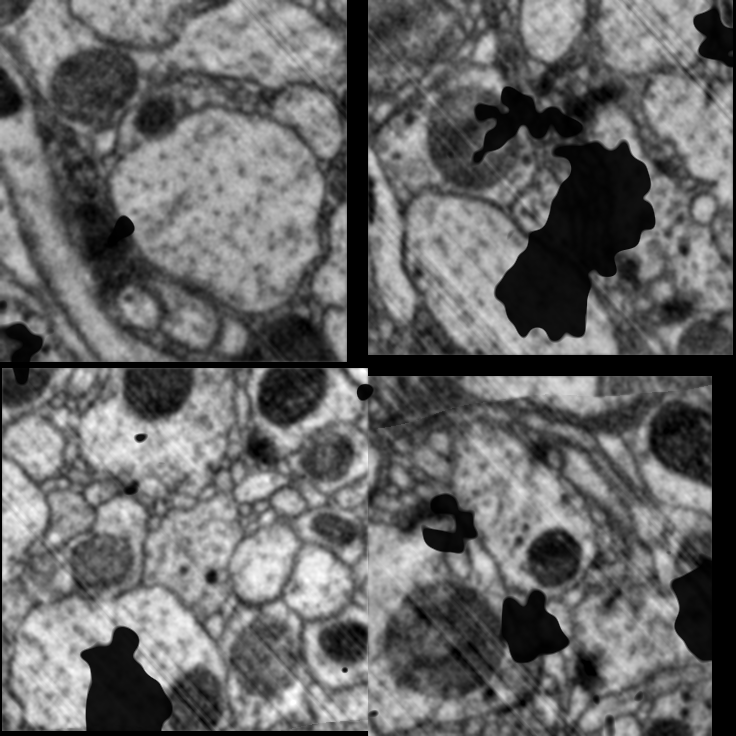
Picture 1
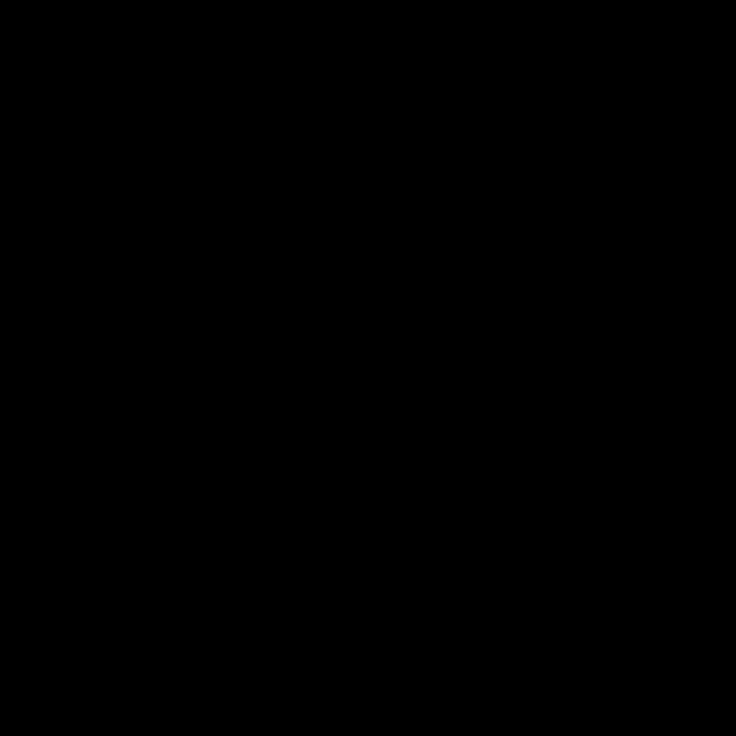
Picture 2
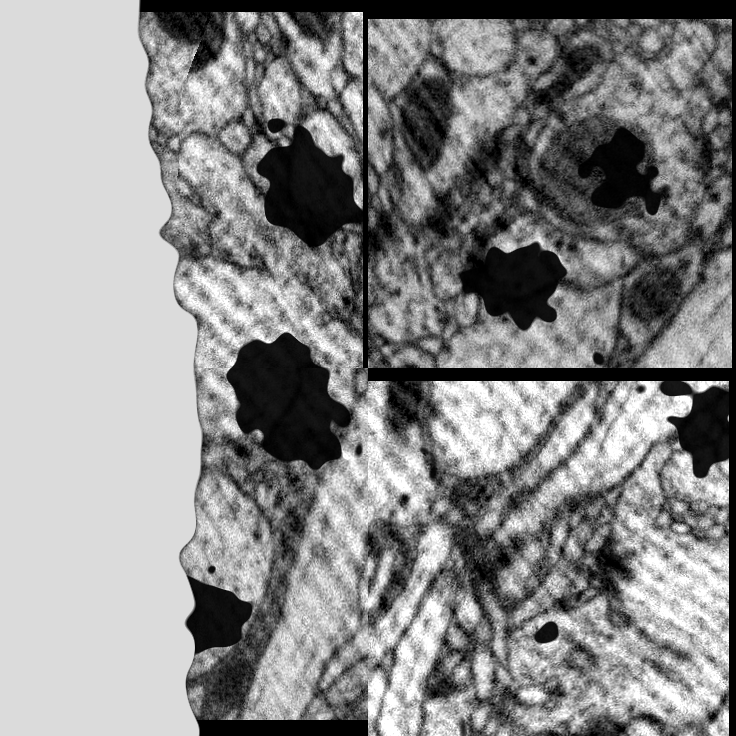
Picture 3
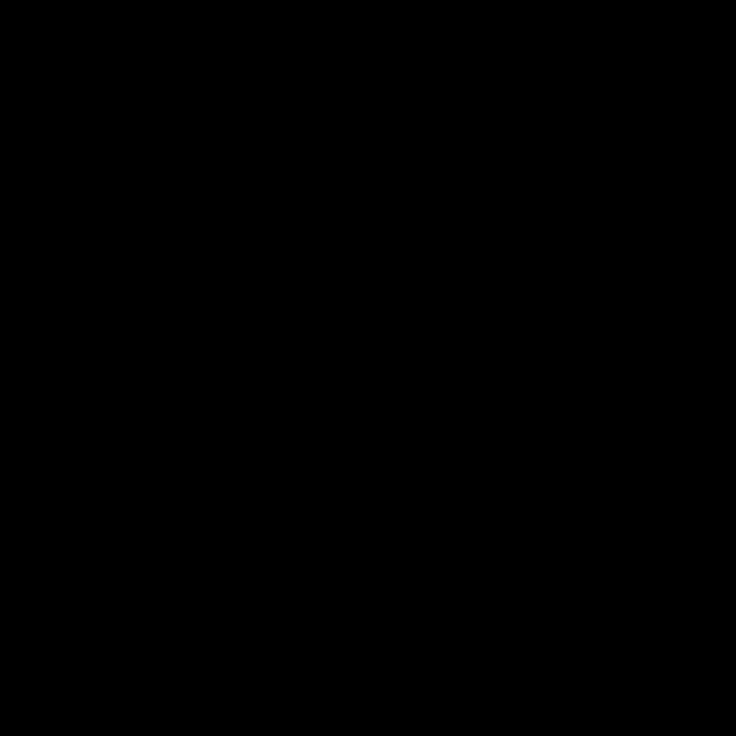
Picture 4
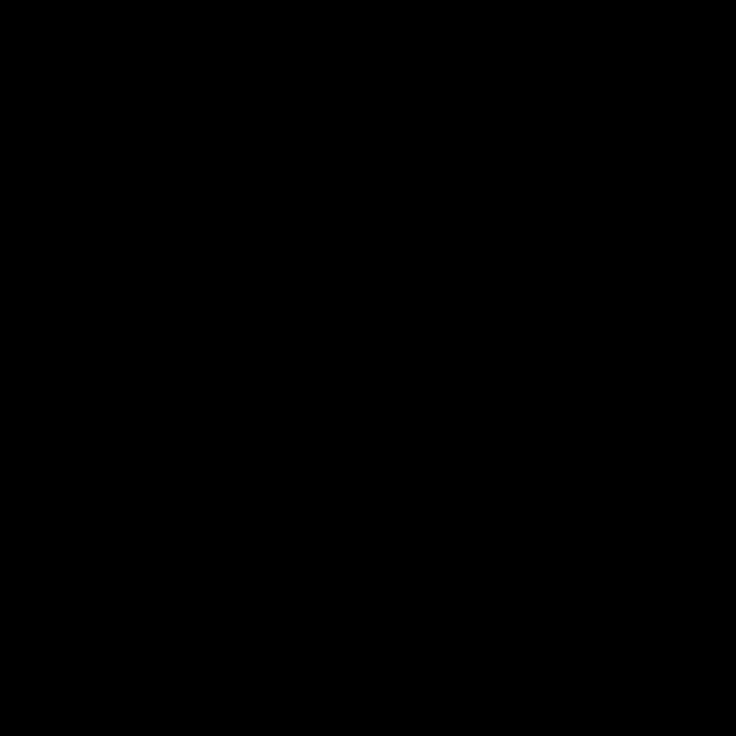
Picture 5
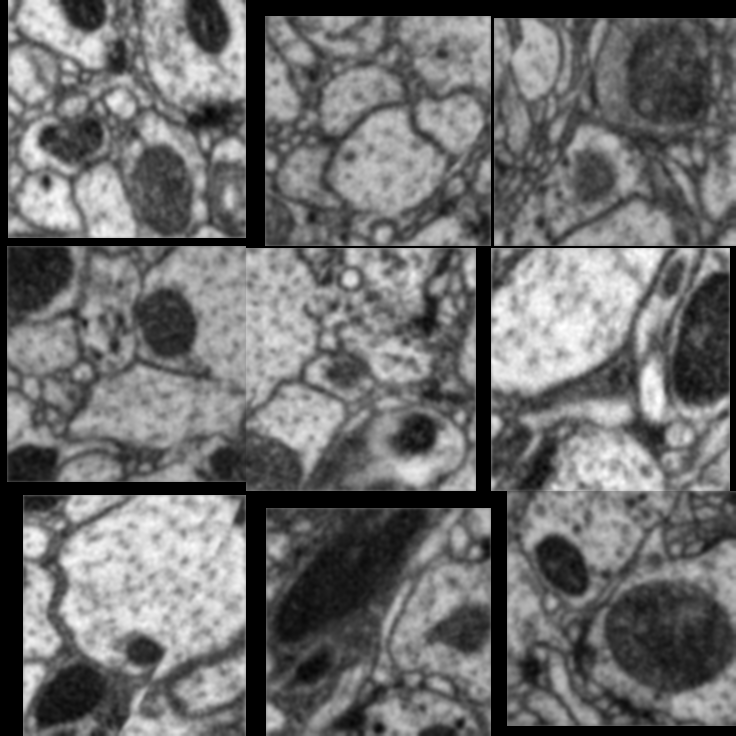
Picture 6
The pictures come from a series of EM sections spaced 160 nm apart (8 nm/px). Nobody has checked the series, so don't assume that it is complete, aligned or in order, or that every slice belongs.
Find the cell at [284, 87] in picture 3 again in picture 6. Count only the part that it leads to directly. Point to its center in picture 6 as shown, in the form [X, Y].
[353, 93]

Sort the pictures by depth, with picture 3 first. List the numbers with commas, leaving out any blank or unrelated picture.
3, 1, 6

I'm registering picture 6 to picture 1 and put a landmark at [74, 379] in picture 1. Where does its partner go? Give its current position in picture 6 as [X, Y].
[288, 36]

